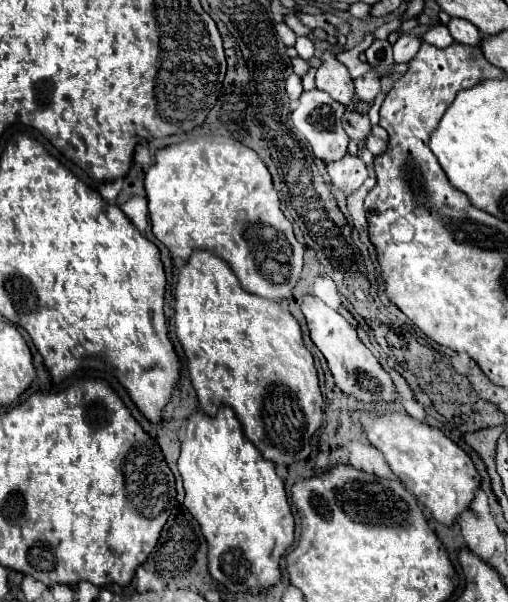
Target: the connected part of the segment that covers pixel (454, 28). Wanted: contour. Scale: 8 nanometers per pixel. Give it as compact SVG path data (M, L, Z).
M451 18L447 22L447 28L451 32L451 36L461 42L461 44L469 44L469 46L477 46L479 40L481 40L481 32L469 22L469 20L463 20L463 18Z

